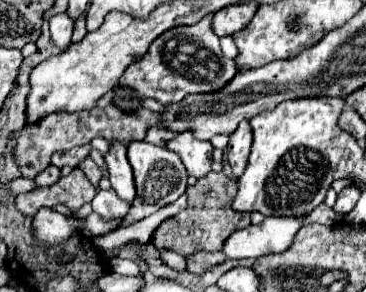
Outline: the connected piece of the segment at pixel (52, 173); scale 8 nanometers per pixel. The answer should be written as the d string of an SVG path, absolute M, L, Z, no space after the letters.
M50 165L48 169L44 169L42 173L38 173L38 175L34 177L36 185L42 185L42 187L46 187L46 185L54 185L58 179L60 179L60 169L54 167L54 165Z

